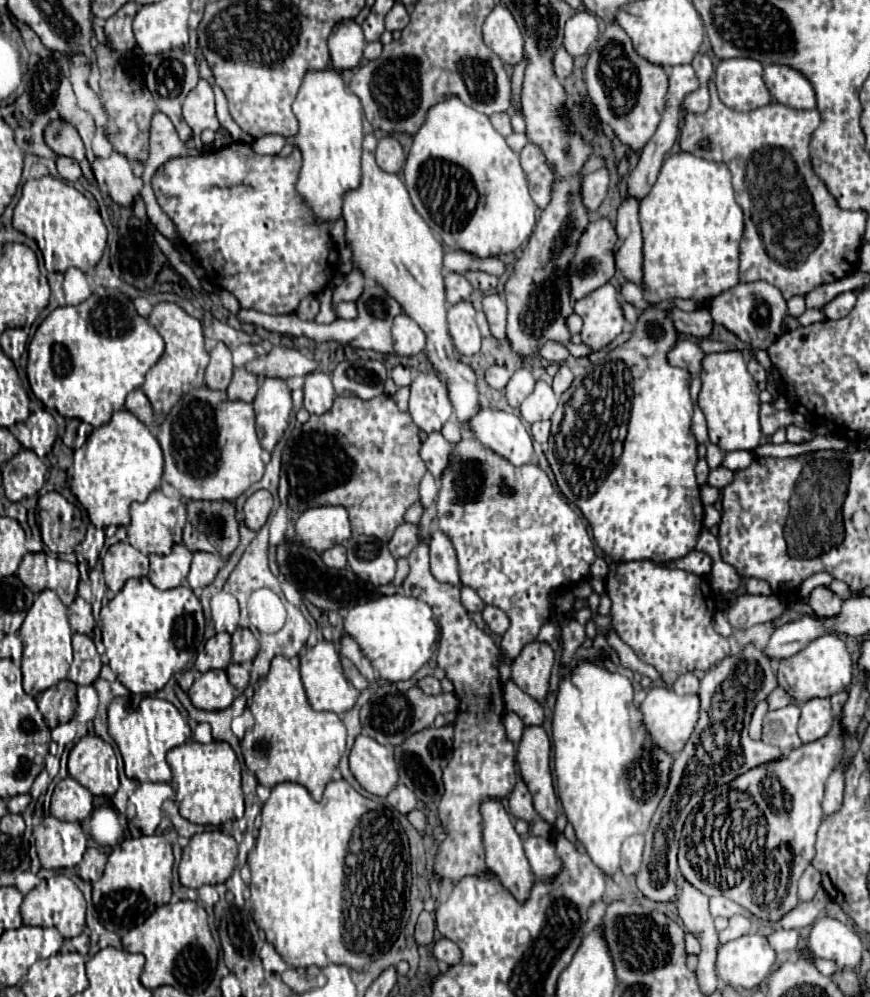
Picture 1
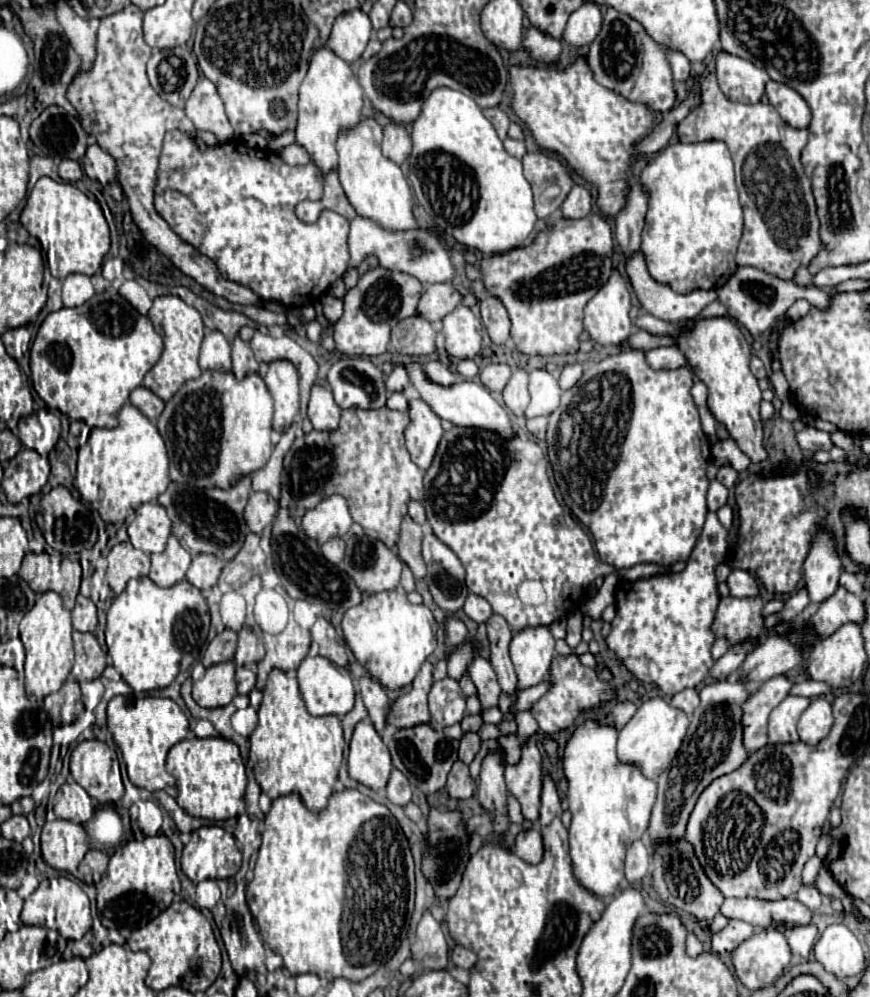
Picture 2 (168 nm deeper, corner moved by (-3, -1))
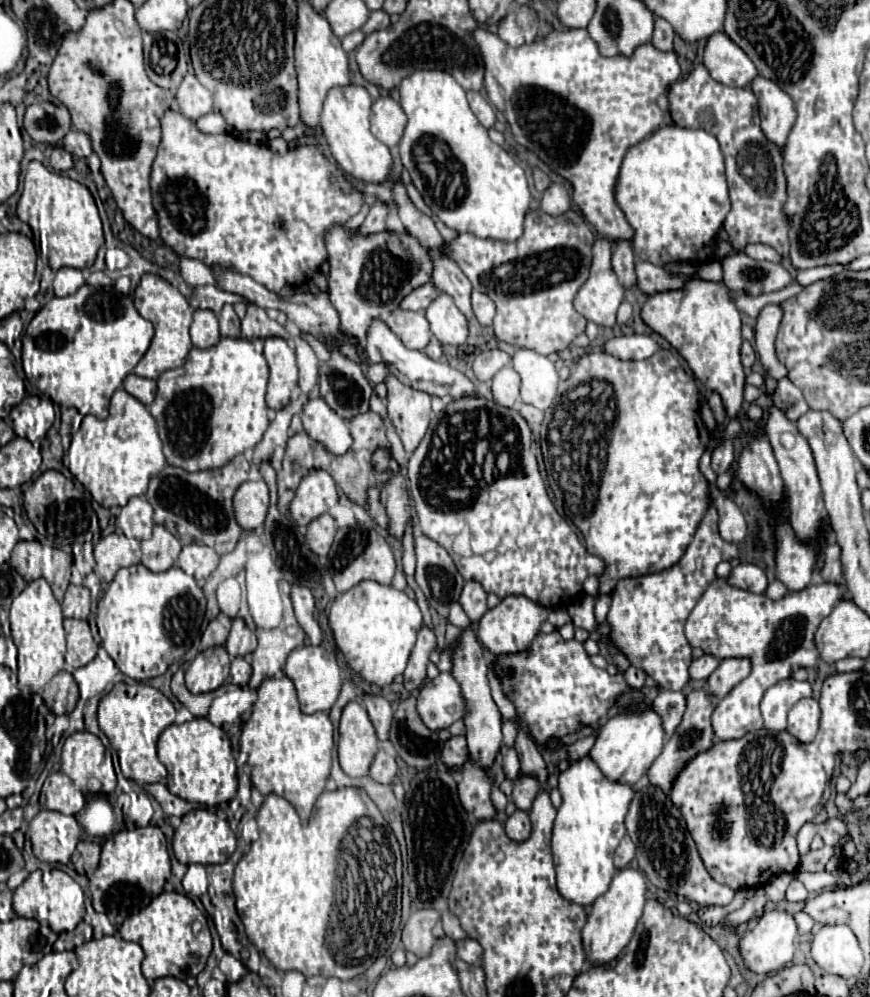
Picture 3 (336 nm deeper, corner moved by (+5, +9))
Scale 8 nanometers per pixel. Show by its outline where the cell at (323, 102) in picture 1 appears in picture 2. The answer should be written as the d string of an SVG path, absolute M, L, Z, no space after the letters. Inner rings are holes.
M318 49L310 59L308 75L300 85L298 101L298 125L296 125L296 143L302 145L312 163L318 167L320 175L326 177L338 167L336 139L342 131L354 129L362 121L362 87L356 81L350 65L340 59L330 49Z

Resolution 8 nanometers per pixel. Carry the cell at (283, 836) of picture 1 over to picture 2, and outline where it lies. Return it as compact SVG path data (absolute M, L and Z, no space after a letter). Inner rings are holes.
M356 789L332 793L328 807L316 815L304 805L298 793L280 795L272 801L266 815L266 831L262 833L254 879L248 883L246 899L254 921L260 925L264 943L284 957L284 967L292 975L316 973L328 981L336 977L362 981L374 973L374 967L350 967L350 963L346 963L346 955L342 955L342 939L338 939L338 919L342 919L342 887L346 887L342 859L346 859L346 847L350 847L350 839L354 839L354 827L358 827L358 823L362 823L362 793Z

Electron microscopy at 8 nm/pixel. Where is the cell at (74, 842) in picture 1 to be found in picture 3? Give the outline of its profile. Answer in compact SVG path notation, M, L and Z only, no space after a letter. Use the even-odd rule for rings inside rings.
M42 809L30 823L28 835L36 859L68 863L80 841L80 825L74 817Z

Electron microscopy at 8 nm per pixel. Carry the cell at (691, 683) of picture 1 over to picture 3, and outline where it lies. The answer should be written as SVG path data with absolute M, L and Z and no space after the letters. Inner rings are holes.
M660 691L652 703L652 709L662 713L662 727L666 729L666 739L670 739L684 715L686 697L680 691Z

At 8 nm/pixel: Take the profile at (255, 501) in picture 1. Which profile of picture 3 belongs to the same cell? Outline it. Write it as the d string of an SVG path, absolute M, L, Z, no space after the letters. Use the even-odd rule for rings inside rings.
M246 481L234 495L236 521L244 531L254 531L264 525L268 513L268 487L264 481Z

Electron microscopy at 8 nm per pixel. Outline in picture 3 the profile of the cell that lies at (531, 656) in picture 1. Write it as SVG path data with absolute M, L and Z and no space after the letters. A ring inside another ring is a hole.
M508 595L504 599L500 599L500 603L494 609L488 609L480 623L478 623L478 641L480 645L490 651L492 655L500 655L500 653L518 653L518 651L526 651L532 643L532 639L538 635L542 621L546 621L546 609L538 603L534 603L532 599L524 597L524 595Z

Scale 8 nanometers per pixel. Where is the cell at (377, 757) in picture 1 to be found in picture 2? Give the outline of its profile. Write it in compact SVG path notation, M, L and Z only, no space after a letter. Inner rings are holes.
M360 721L350 741L350 757L348 757L350 777L374 791L384 791L392 769L394 767L390 751L380 739L378 731L374 731L370 723Z

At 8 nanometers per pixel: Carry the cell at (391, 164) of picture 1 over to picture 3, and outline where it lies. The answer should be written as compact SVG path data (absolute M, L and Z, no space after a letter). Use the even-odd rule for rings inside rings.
M382 95L372 103L372 133L376 139L380 139L384 145L394 147L400 143L404 127L406 127L406 115L402 113L402 107L396 99L390 95Z

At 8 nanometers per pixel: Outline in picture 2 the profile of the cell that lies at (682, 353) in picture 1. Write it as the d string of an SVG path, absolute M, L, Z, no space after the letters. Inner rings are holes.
M656 347L646 353L646 361L652 369L678 369L688 363L678 347Z

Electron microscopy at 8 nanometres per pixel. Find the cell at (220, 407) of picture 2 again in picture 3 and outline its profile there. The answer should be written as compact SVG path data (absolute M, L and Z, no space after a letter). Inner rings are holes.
M220 337L210 349L192 349L178 369L168 369L158 377L158 393L148 407L158 423L160 439L164 443L164 457L170 465L184 471L206 471L226 465L232 457L244 453L262 439L268 427L268 407L264 401L268 383L268 363L264 353L254 349L252 341L244 337Z

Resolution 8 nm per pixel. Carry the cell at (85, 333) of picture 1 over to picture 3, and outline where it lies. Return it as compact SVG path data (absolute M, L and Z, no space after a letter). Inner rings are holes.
M82 285L74 295L50 299L26 327L24 373L54 403L106 419L112 393L144 357L152 335L154 327L136 311L128 295L112 287Z

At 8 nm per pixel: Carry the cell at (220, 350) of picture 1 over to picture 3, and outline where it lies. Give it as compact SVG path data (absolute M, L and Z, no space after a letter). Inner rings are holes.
M196 309L194 311L194 321L190 325L190 337L192 337L192 345L200 347L200 349L212 347L220 341L218 319L210 309Z

